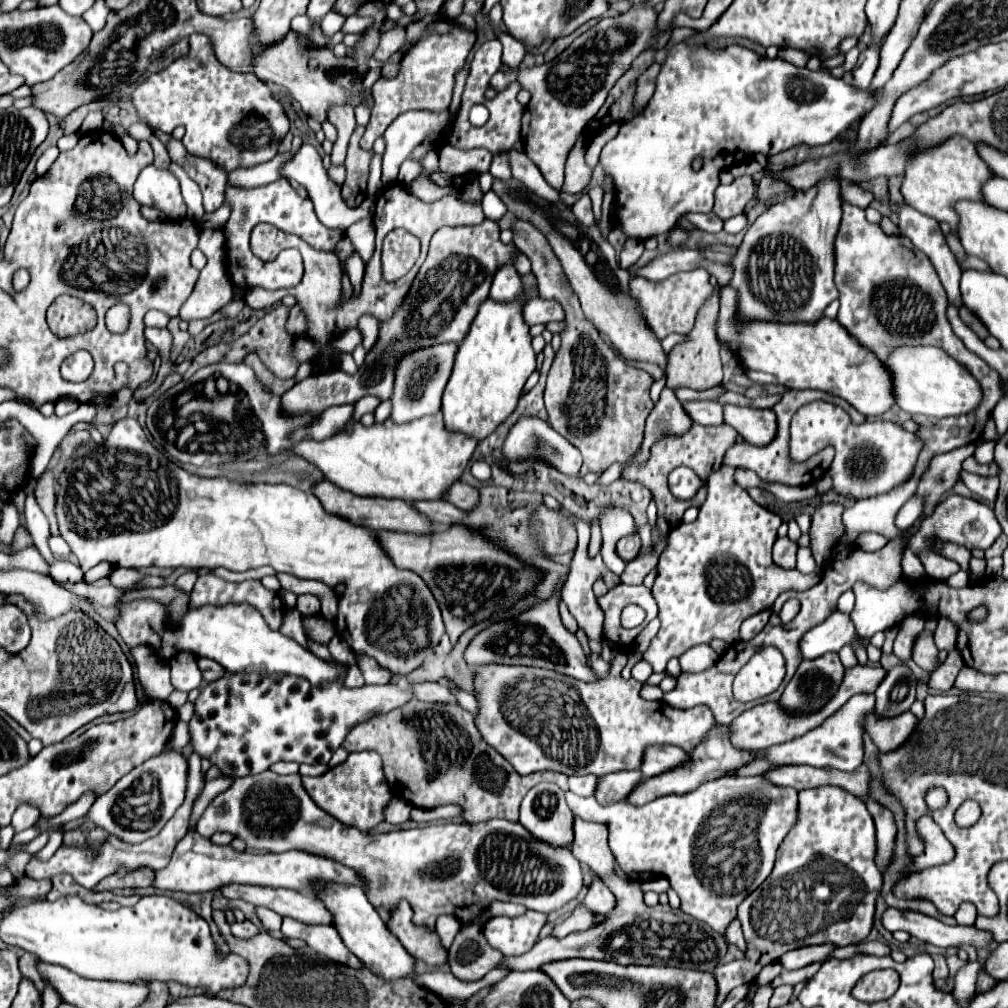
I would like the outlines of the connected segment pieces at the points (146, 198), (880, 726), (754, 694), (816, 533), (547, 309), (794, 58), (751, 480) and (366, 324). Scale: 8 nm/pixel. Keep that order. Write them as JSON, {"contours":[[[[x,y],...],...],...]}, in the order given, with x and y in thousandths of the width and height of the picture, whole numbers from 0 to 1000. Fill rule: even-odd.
{"contours":[[[[144,165],[134,181],[132,194],[142,204],[158,206],[170,218],[184,216],[184,200],[180,196],[178,179],[168,169]]],[[[898,706],[888,712],[868,712],[868,708],[864,708],[858,720],[858,724],[864,728],[866,736],[872,740],[874,746],[894,742],[894,738],[902,734],[908,722],[910,712],[904,706]]],[[[757,643],[731,669],[727,688],[733,696],[747,696],[769,687],[779,671],[779,657],[771,643]]],[[[834,500],[813,502],[811,508],[807,510],[803,532],[805,532],[807,554],[811,556],[813,562],[816,562],[816,558],[822,556],[826,538],[836,530],[834,510],[836,510],[836,502]]],[[[521,298],[519,300],[519,317],[523,323],[541,321],[547,317],[559,317],[559,306],[551,298]]],[[[773,50],[773,58],[775,60],[779,58],[781,62],[785,62],[789,65],[799,65],[801,60],[803,60],[803,54],[799,54],[795,50]]],[[[733,466],[733,468],[729,468],[729,476],[731,476],[731,480],[735,482],[735,484],[745,484],[745,482],[753,482],[753,484],[761,484],[761,480],[759,478],[755,478],[753,476],[753,472],[749,470],[749,468],[739,468],[739,466]]],[[[360,313],[360,315],[356,317],[356,323],[354,323],[354,325],[356,325],[358,331],[360,331],[360,345],[362,345],[362,349],[366,349],[366,345],[370,345],[372,337],[374,337],[374,325],[376,325],[376,321],[374,321],[374,317],[368,315],[368,313]]]]}

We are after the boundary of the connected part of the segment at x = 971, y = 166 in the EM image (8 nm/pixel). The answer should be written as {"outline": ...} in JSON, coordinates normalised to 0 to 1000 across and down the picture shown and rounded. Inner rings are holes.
{"outline":[[[945,135],[938,143],[916,149],[912,151],[898,167],[898,179],[894,183],[894,192],[898,194],[900,202],[932,220],[939,220],[943,224],[943,230],[951,236],[949,230],[949,208],[947,202],[951,198],[961,198],[961,200],[975,200],[977,196],[973,194],[973,183],[977,179],[985,177],[985,169],[969,155],[969,147],[965,141],[961,141],[955,135]]]}

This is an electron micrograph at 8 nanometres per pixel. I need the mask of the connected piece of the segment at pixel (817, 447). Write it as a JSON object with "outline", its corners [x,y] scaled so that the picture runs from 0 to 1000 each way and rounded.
{"outline":[[[807,399],[797,403],[785,417],[784,423],[784,450],[789,458],[797,458],[819,442],[828,444],[828,454],[822,462],[822,472],[826,476],[826,486],[838,494],[858,494],[870,492],[872,488],[884,488],[890,480],[898,480],[902,472],[906,472],[906,464],[910,460],[910,448],[914,446],[914,437],[910,431],[900,429],[896,423],[882,419],[882,417],[858,417],[856,421],[846,421],[840,409],[822,399]]]}

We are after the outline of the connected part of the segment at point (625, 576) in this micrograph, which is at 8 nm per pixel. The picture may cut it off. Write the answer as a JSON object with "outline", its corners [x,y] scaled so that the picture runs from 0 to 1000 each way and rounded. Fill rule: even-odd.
{"outline":[[[640,550],[640,552],[632,552],[628,558],[622,560],[620,567],[616,569],[616,577],[618,579],[638,579],[640,571],[652,562],[652,552]]]}

